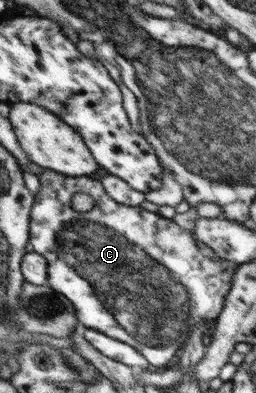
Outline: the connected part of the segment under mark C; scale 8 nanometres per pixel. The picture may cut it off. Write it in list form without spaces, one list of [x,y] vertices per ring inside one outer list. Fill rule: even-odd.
[[[44,168],[39,181],[40,191],[36,193],[30,214],[29,242],[34,252],[46,258],[46,284],[75,305],[81,328],[123,341],[135,347],[150,365],[164,367],[176,357],[176,353],[181,353],[194,325],[207,321],[211,324],[217,319],[229,294],[237,264],[204,256],[193,233],[174,220],[141,206],[132,207],[112,200],[100,180],[90,176],[65,176]],[[77,193],[88,194],[95,201],[93,208],[86,212],[74,210],[71,201]]]

